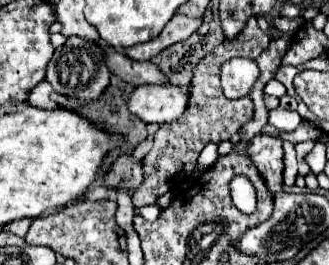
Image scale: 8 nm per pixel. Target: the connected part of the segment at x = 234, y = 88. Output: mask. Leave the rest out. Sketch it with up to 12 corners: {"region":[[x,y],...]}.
{"region":[[235,57],[221,69],[229,99],[243,97],[259,77],[255,60]]}

